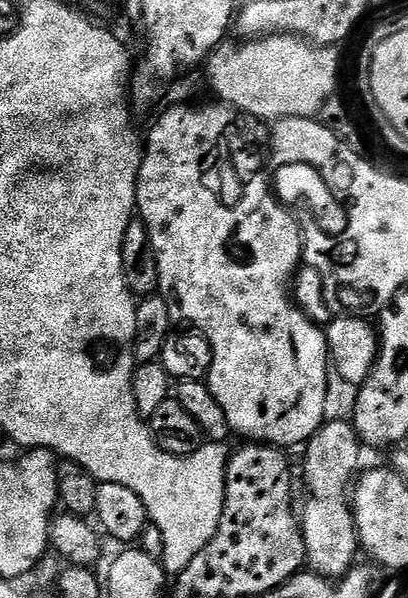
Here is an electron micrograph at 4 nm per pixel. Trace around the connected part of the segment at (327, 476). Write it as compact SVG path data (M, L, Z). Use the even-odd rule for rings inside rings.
M324 421L304 449L307 451L303 454L303 482L307 485L307 499L303 502L303 514L301 510L301 525L307 553L306 565L321 578L338 580L352 569L354 562L351 561L361 550L349 501L353 479L361 470L361 443L350 421L331 421Z

